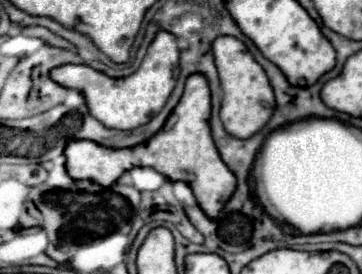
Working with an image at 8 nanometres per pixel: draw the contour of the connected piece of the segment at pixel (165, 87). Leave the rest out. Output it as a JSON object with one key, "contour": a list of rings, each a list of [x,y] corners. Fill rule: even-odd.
{"contour":[[[158,31],[158,35],[154,37],[154,41],[148,47],[146,57],[142,59],[142,65],[138,67],[138,71],[124,79],[112,79],[86,65],[60,65],[60,67],[52,69],[50,77],[58,85],[80,91],[86,99],[88,111],[104,127],[130,131],[140,125],[146,125],[164,107],[166,99],[170,97],[170,93],[176,85],[178,73],[180,73],[180,67],[178,67],[176,37],[168,31]]]}

